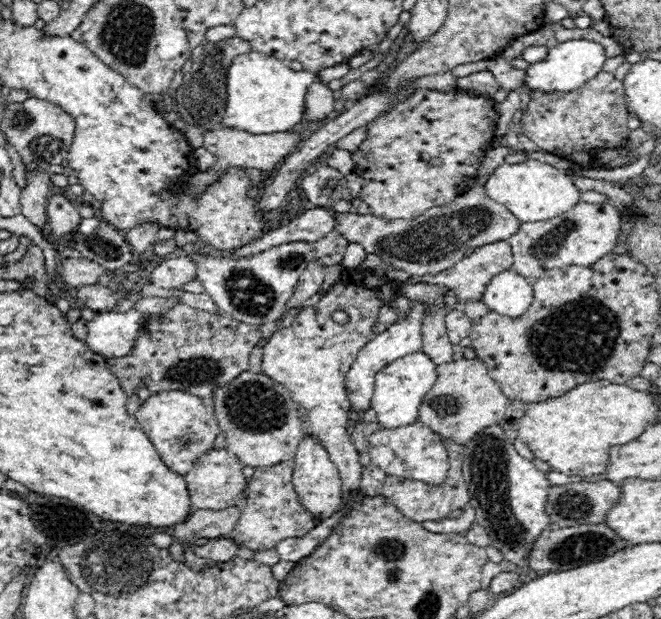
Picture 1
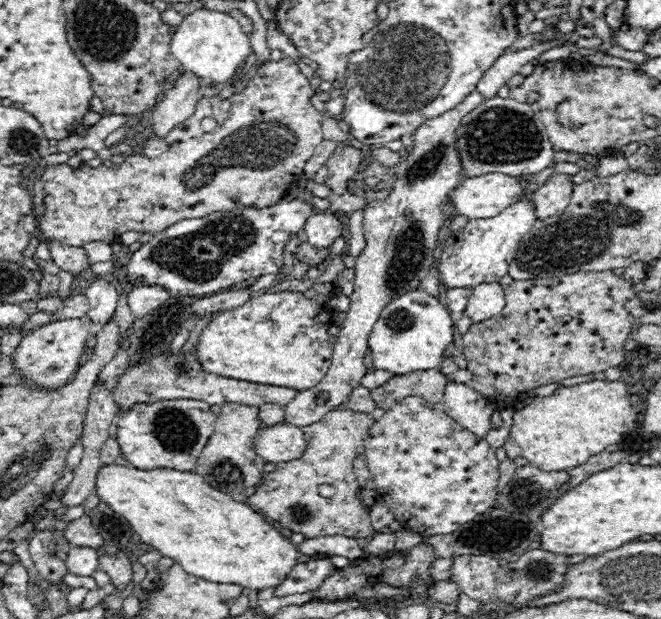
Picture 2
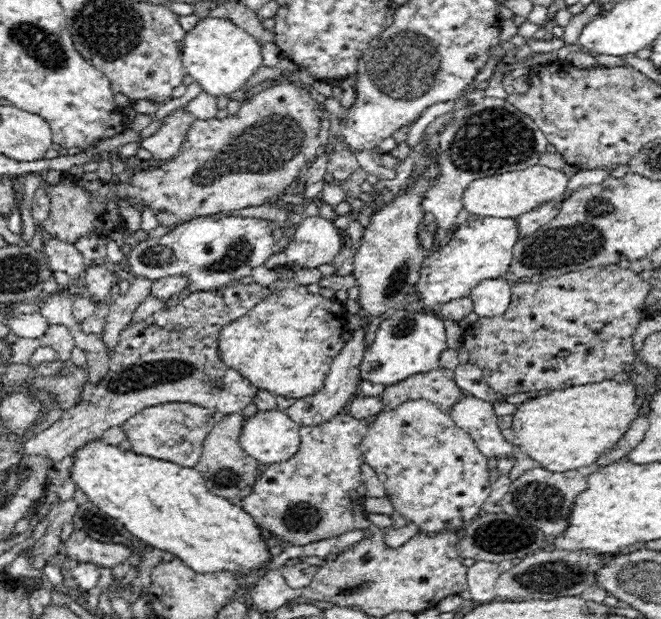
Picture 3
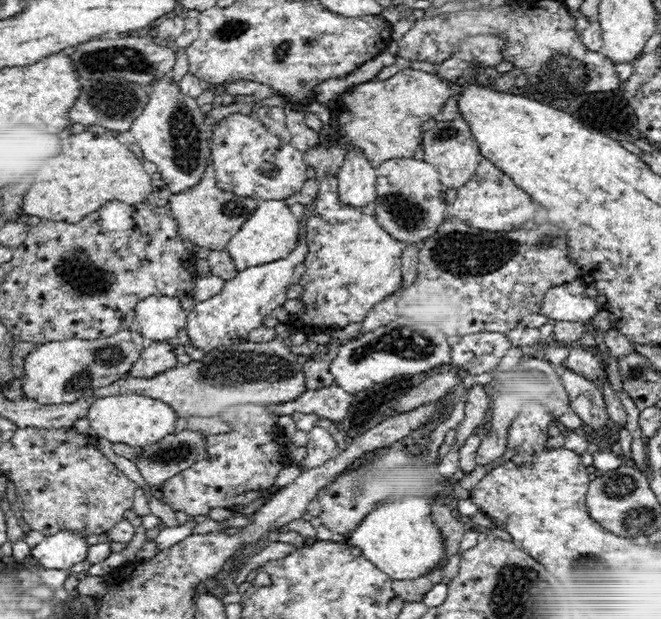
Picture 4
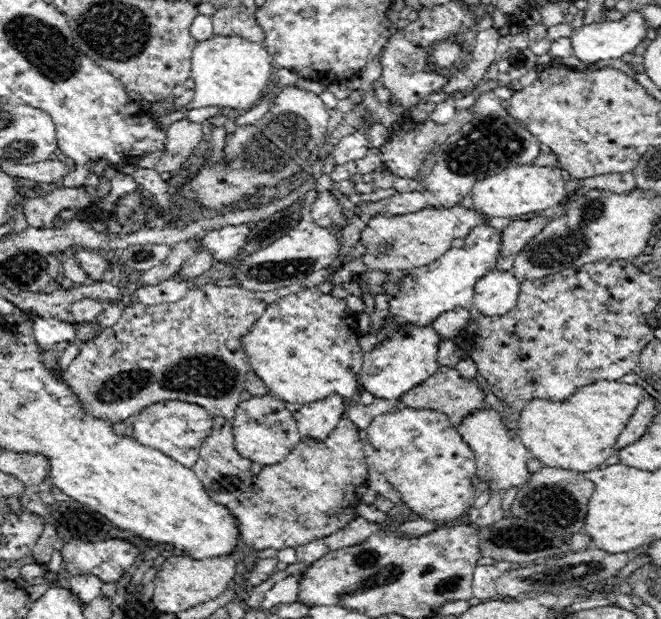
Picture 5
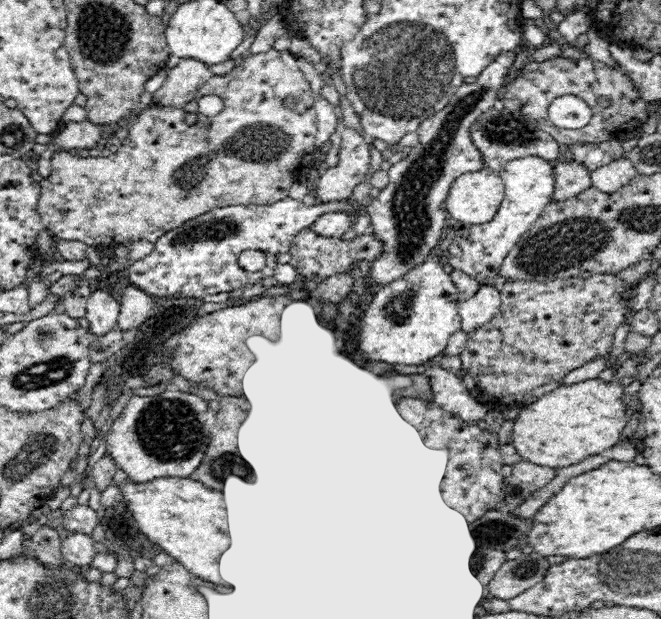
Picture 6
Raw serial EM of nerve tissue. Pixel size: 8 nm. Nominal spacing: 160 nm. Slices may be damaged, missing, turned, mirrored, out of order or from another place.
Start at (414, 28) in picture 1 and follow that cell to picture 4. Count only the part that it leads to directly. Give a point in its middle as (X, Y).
(209, 613)

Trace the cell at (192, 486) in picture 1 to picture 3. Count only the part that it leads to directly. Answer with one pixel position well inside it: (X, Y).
(228, 470)

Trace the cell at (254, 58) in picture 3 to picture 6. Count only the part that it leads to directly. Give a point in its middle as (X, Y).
(206, 31)

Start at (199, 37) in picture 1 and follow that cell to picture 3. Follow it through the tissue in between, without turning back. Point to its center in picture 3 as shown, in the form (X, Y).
(139, 45)

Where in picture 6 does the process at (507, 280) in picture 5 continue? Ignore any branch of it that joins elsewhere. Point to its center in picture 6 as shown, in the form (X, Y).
(482, 309)

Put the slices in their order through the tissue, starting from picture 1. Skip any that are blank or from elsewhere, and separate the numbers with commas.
1, 4, 5, 3, 2, 6

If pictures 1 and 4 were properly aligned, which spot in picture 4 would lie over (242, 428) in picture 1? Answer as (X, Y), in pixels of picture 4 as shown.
(426, 197)

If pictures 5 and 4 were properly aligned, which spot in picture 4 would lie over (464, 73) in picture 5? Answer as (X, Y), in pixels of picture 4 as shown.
(183, 537)

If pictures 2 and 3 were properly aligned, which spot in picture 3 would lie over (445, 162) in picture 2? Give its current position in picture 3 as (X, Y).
(445, 162)

